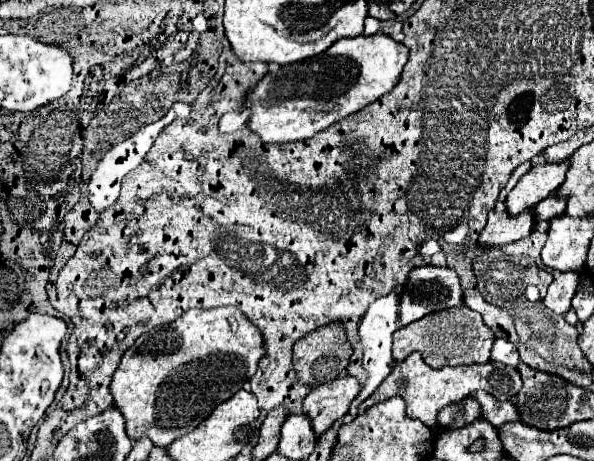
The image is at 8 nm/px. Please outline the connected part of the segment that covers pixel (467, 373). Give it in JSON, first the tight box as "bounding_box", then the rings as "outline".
{"bounding_box":[361,353,521,435],"outline":[[[411,353],[407,357],[407,361],[397,363],[391,371],[391,375],[381,383],[381,387],[365,401],[361,403],[361,411],[367,411],[369,407],[373,407],[375,403],[387,401],[391,397],[401,397],[405,401],[405,413],[409,419],[419,419],[421,423],[425,423],[431,431],[435,431],[437,435],[444,431],[443,425],[437,421],[437,413],[445,407],[455,403],[457,399],[465,399],[471,391],[483,389],[487,393],[491,393],[495,399],[499,401],[509,401],[517,395],[517,391],[521,389],[521,375],[517,369],[507,367],[507,365],[499,365],[495,361],[489,361],[485,365],[469,365],[469,367],[443,367],[443,369],[433,369],[429,367],[419,353]]]}

